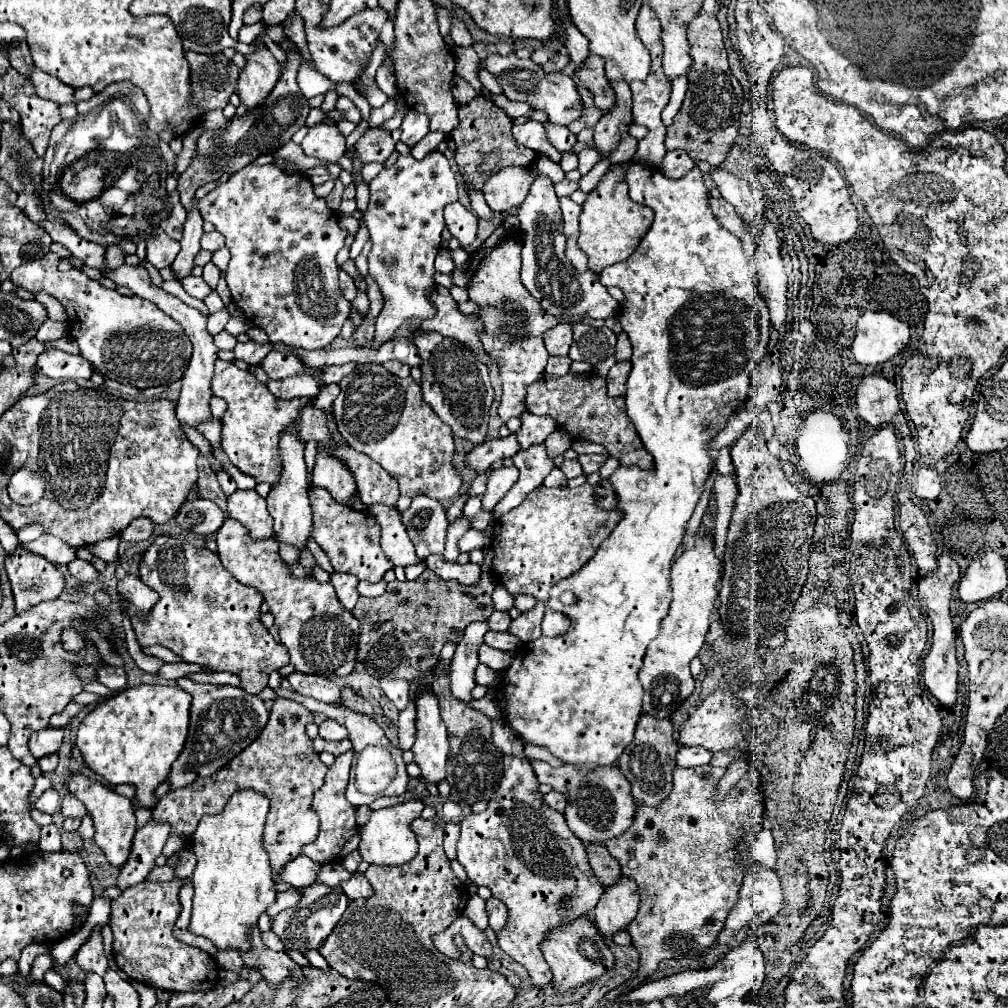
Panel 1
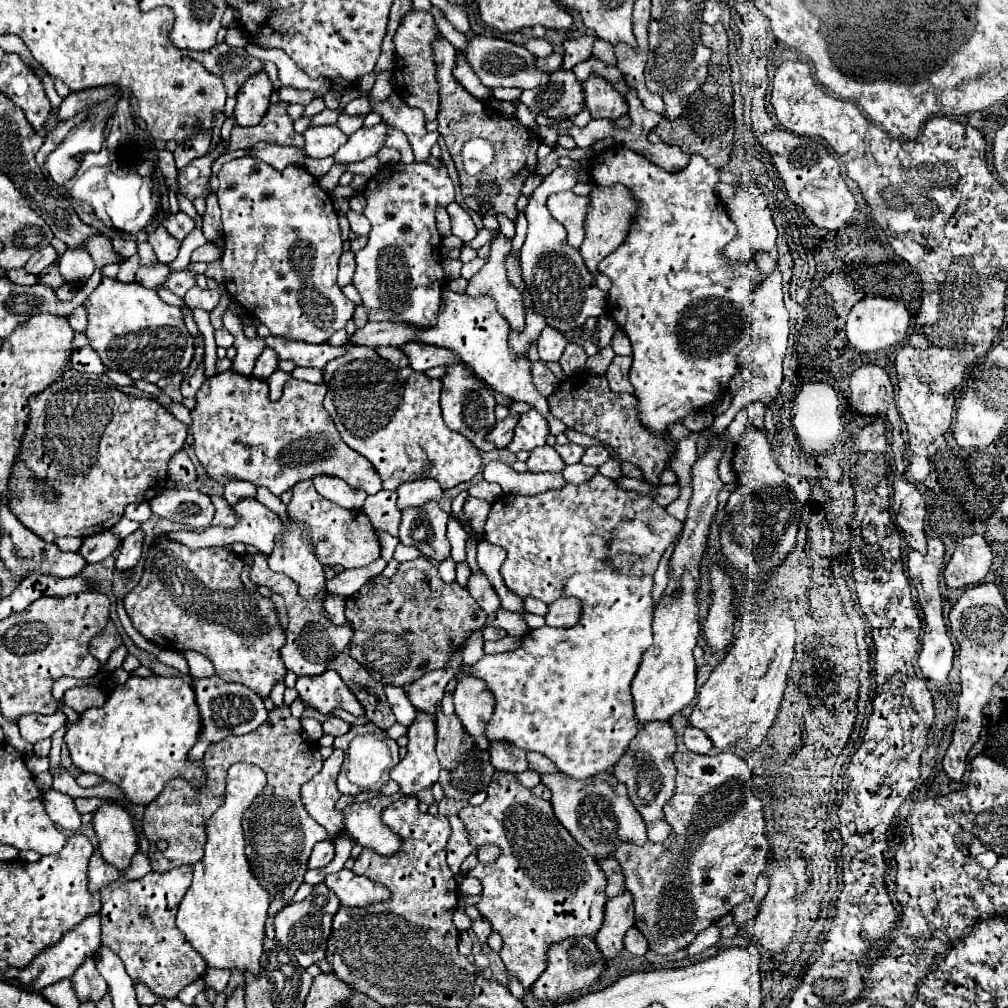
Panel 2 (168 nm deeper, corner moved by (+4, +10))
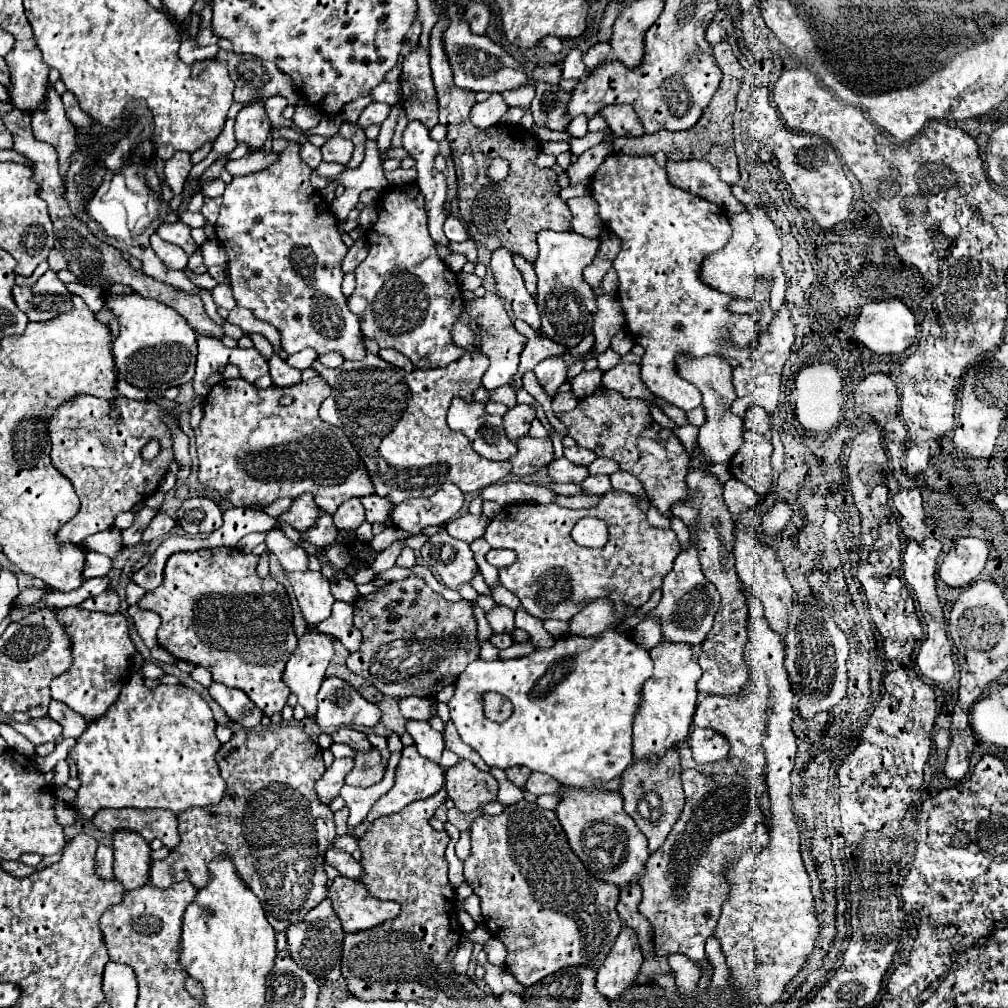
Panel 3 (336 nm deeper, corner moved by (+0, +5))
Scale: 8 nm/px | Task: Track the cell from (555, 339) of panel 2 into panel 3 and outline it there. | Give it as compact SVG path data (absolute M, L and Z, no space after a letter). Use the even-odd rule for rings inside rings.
M552 356L552 358L542 360L534 368L534 374L536 374L540 386L548 392L548 396L554 396L556 390L558 390L558 386L566 382L568 366L566 366L566 362L560 356Z

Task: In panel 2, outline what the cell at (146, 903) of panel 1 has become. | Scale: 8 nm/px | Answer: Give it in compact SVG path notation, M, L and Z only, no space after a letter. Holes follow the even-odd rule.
M176 867L168 873L148 873L142 879L126 879L120 875L114 883L100 891L102 895L102 945L110 947L126 965L134 983L144 983L160 999L176 999L176 995L200 979L206 971L204 959L192 949L184 935L176 929L174 919L178 905L192 883L192 867Z

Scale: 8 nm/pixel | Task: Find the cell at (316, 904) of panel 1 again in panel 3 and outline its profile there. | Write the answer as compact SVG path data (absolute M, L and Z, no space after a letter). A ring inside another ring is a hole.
M330 898L322 900L316 908L312 908L302 922L292 924L286 930L286 936L288 936L288 952L300 968L308 970L310 974L316 974L318 980L336 982L340 978L340 958L342 958L344 930L340 926L340 918L336 918L336 912L332 908Z

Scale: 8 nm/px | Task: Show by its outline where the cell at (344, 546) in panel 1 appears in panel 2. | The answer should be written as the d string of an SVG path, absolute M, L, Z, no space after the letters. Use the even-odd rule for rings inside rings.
M300 481L292 489L292 501L288 503L288 513L292 521L308 527L308 535L314 553L322 565L342 565L344 569L366 567L380 557L380 543L376 531L362 511L350 511L336 507L332 501L324 499L312 485L312 481Z

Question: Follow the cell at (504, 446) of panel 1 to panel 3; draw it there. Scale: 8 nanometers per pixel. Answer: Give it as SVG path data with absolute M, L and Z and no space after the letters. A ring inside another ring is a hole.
M516 404L514 408L510 408L502 418L504 418L504 430L506 436L510 440L518 440L520 436L528 434L530 430L530 422L534 420L536 412L532 406L528 404Z

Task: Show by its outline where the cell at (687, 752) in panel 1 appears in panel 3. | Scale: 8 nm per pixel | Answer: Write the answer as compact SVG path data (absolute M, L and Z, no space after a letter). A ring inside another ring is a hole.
M694 728L688 744L696 762L716 762L728 756L728 742L724 742L724 738L720 738L714 730Z

